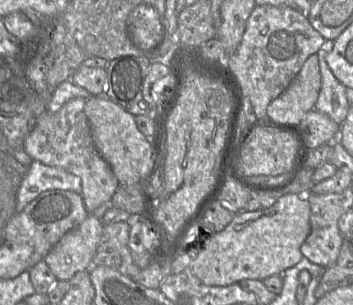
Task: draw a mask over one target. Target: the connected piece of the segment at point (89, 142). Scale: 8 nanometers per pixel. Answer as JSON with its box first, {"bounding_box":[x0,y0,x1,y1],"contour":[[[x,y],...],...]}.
{"bounding_box":[23,98,119,213],"contour":[[[74,98],[57,112],[47,111],[38,117],[35,127],[24,140],[23,149],[32,160],[78,176],[81,179],[81,196],[85,208],[92,213],[104,203],[111,201],[119,181],[94,145],[91,127],[84,112],[85,103],[84,98]]]}

